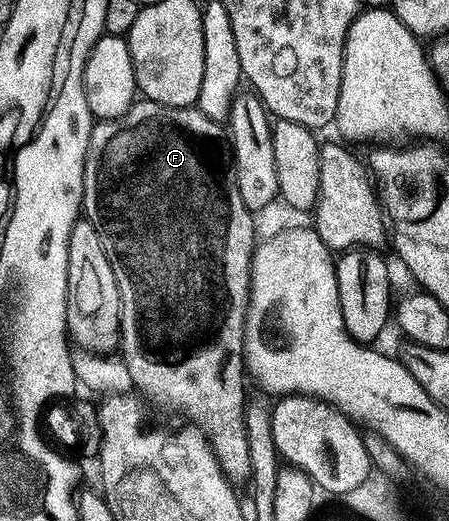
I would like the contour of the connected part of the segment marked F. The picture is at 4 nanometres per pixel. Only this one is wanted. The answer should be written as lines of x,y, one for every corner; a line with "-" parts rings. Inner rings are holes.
141,98
132,104
132,108
120,119
101,119
93,126
90,133
90,145
88,146
88,156
84,166
84,206
83,214
92,222
94,229
98,229
98,237
102,237
102,249
106,249
106,257
110,257
110,265
114,269
114,278
118,280
118,293
120,294
120,344
122,346
122,358
124,364
130,369
130,377
137,388
141,387
145,395
153,399
156,403
161,403
168,411
177,411
180,415
185,415
187,422
191,426
197,427
208,439
208,444
212,447
216,455
218,465
224,471
226,478
234,485
241,485
252,475
252,443
248,440
248,419
244,416
244,379
246,380
246,364
244,362
244,316
248,313
248,292
250,290
250,272
252,270
252,252
257,244
254,225
252,224
253,212
243,203
242,196
238,191
238,181
235,179
235,169
233,167
233,156
230,154
229,144
226,142
226,131
221,124
210,120
203,115
197,106
195,107
167,107
158,105
154,101

